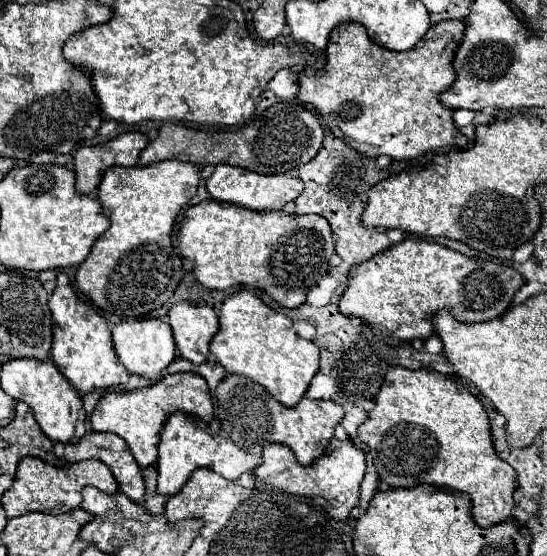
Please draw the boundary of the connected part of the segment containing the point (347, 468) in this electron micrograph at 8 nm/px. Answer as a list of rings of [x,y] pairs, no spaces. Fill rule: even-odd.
[[[334,438],[328,446],[328,452],[310,466],[302,466],[290,448],[282,444],[270,444],[262,450],[262,464],[254,470],[254,478],[258,482],[280,488],[288,494],[306,496],[314,500],[318,506],[322,506],[326,512],[330,512],[334,520],[346,520],[352,508],[358,506],[360,482],[364,478],[364,472],[366,472],[364,452],[356,448],[350,440],[340,442]]]

